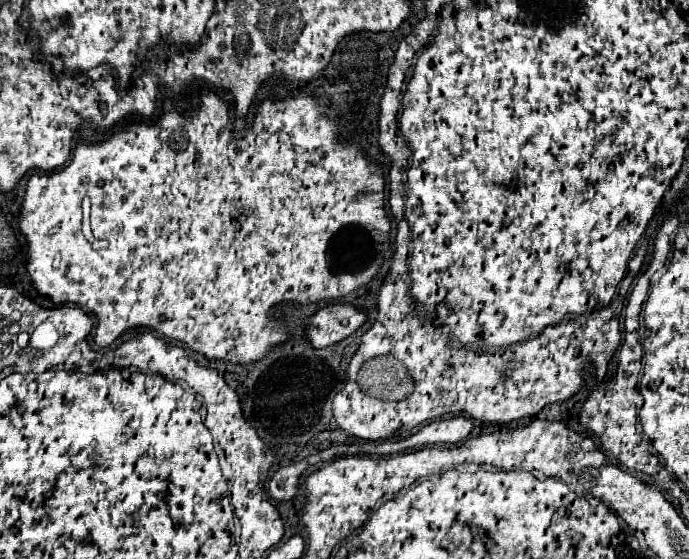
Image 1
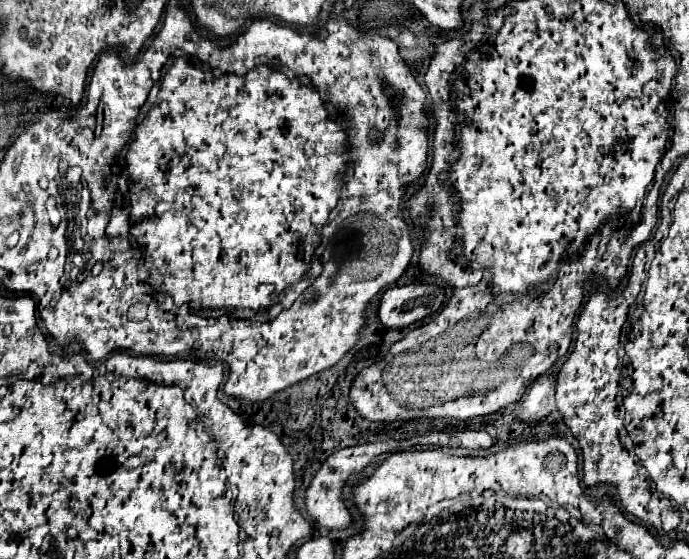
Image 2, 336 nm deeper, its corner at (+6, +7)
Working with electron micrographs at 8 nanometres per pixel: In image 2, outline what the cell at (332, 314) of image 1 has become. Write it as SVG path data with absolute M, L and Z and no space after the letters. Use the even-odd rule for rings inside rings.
M435 285L391 287L381 295L377 317L385 327L401 329L443 307L445 293Z

